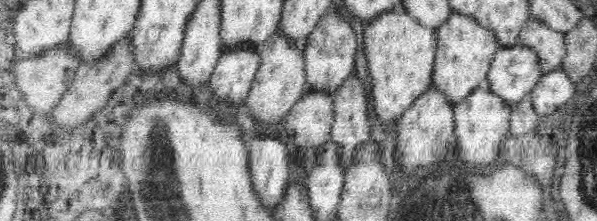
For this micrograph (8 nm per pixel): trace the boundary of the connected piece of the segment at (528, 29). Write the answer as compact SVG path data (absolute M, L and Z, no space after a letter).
M535 18L528 20L522 28L518 44L529 47L538 54L543 74L561 67L567 53L565 33L554 31Z

